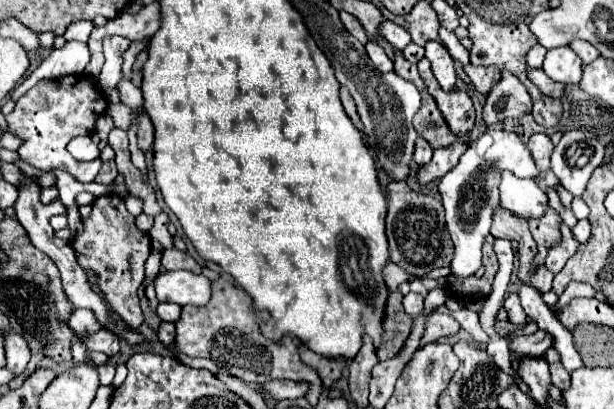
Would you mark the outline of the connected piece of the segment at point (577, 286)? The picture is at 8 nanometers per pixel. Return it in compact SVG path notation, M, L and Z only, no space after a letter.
M574 281L574 283L570 283L570 285L566 287L566 291L560 295L560 299L558 299L558 303L556 303L554 307L560 311L560 309L566 307L574 297L594 297L594 287L588 285L588 283L578 283L578 281Z

